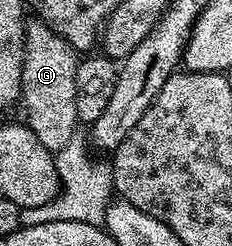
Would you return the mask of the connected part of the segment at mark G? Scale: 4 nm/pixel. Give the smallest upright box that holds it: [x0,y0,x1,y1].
[20,18,79,154]

